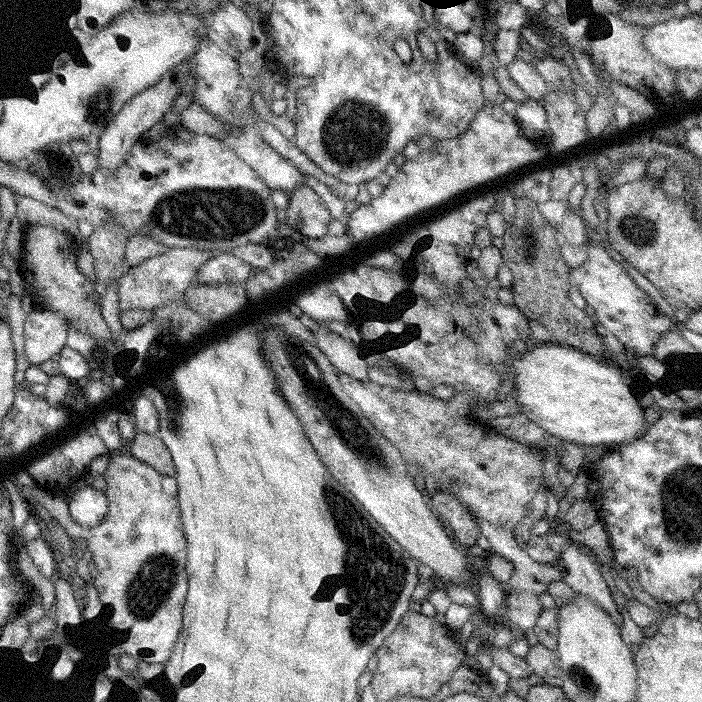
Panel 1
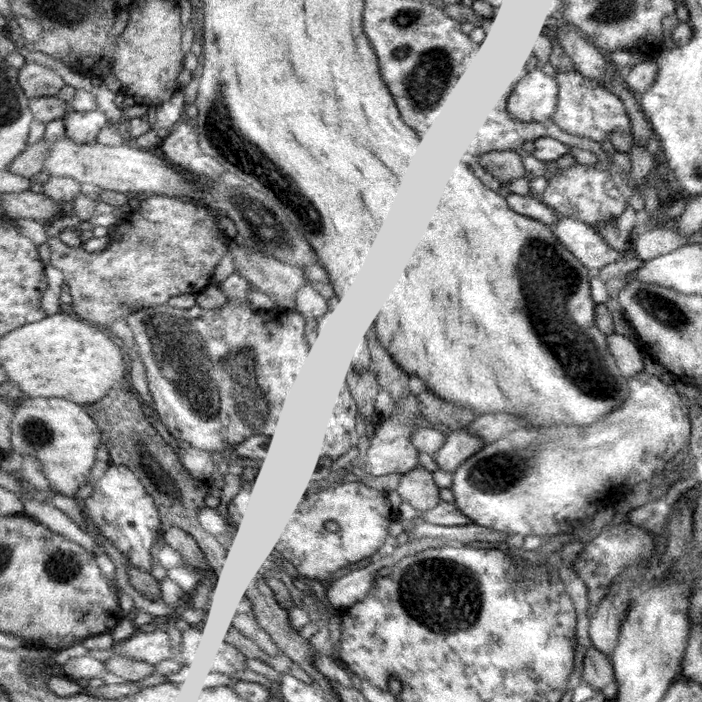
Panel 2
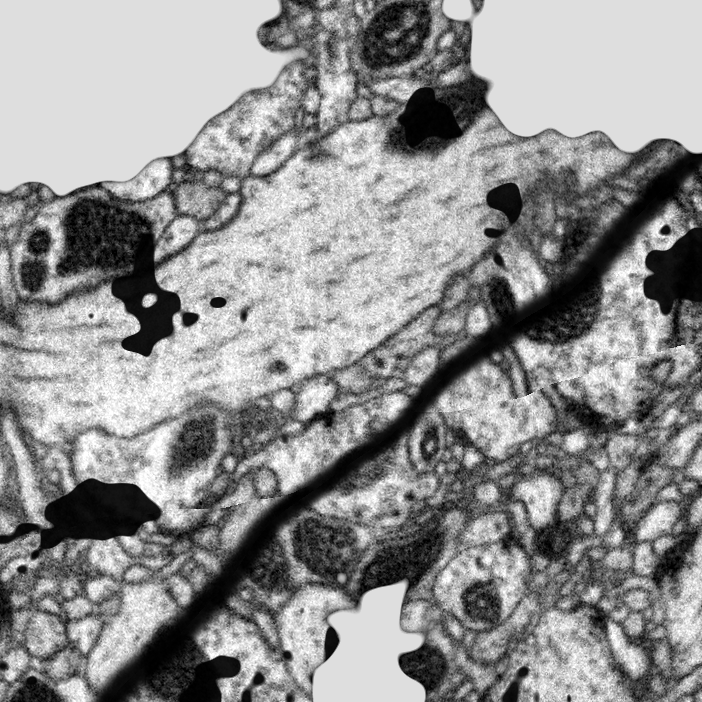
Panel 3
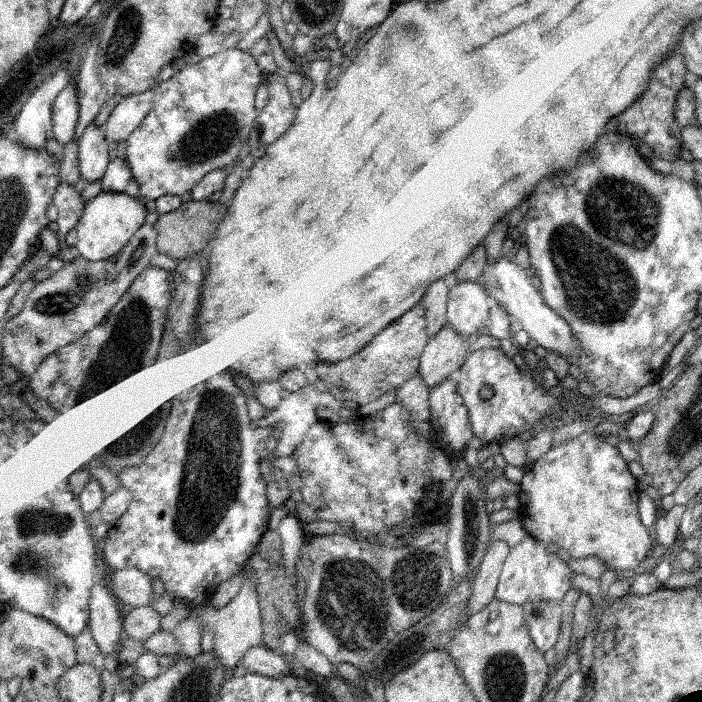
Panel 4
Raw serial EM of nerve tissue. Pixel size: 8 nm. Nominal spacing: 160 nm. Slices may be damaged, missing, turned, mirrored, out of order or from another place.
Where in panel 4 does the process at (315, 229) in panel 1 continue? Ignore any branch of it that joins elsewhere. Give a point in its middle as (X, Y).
(442, 357)

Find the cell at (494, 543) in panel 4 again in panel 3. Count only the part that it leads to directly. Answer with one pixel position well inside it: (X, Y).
(486, 528)

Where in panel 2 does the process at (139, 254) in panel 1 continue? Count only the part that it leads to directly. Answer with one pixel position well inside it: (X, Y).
(625, 354)

